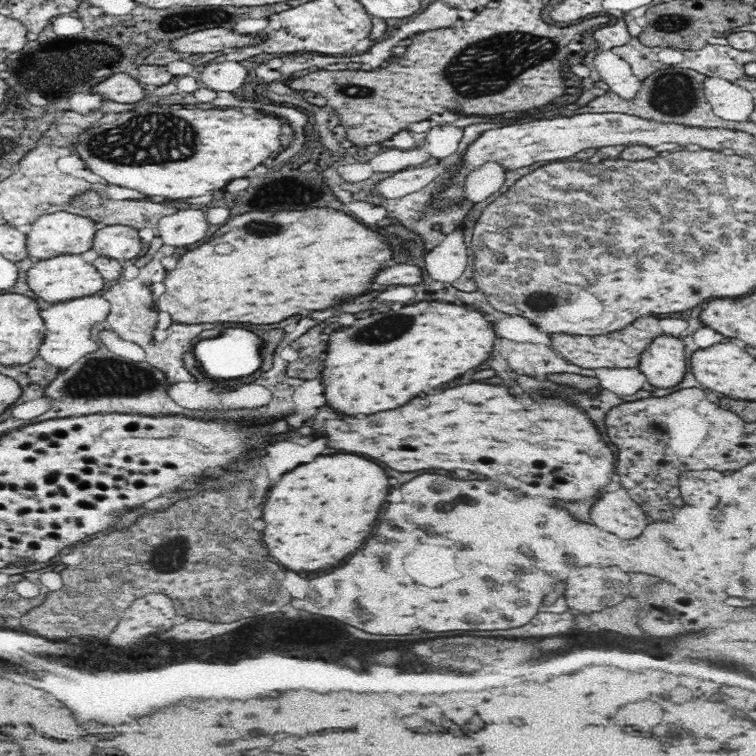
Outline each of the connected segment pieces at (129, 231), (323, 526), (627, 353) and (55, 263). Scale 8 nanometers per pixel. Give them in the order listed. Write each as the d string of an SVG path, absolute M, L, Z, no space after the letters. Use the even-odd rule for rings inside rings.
M120 224L106 226L96 231L92 250L98 256L125 261L140 254L142 241L136 228Z
M356 454L320 456L306 466L294 468L272 486L262 506L262 520L266 546L298 548L268 548L268 554L294 572L336 566L364 544L368 530L376 528L378 512L388 494L386 486L388 476L384 470Z
M638 318L630 328L612 332L610 336L568 336L564 332L556 332L550 335L550 347L562 358L582 368L634 368L638 367L640 354L646 350L646 342L650 342L654 334L664 334L658 318Z
M66 254L34 263L28 270L27 282L36 297L52 304L96 295L104 288L106 280L101 277L101 272L98 272L94 264L85 262L80 255Z

